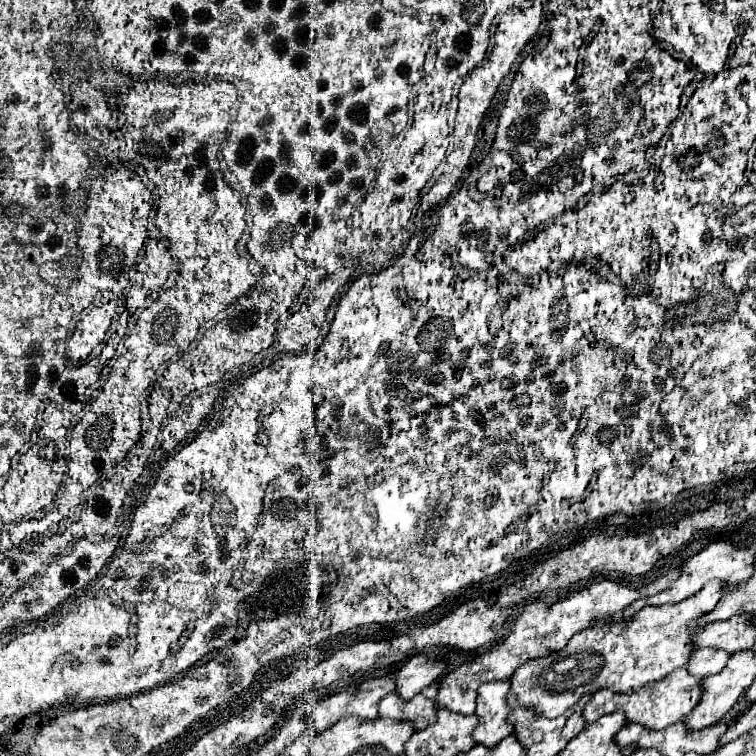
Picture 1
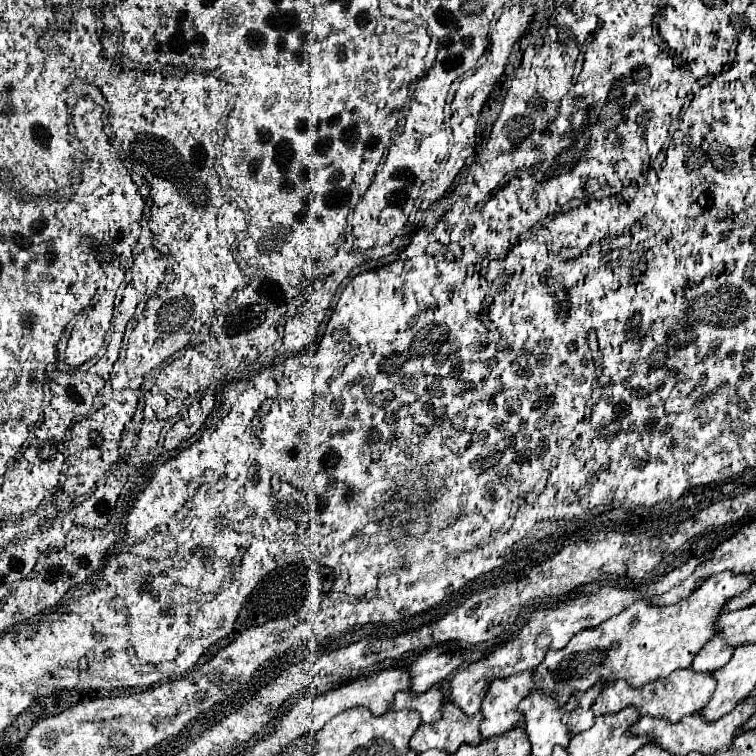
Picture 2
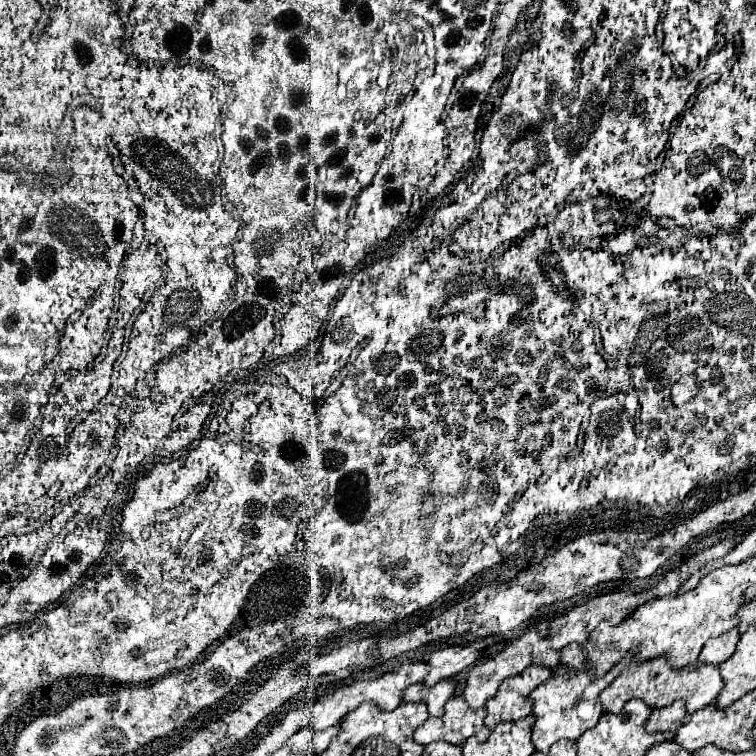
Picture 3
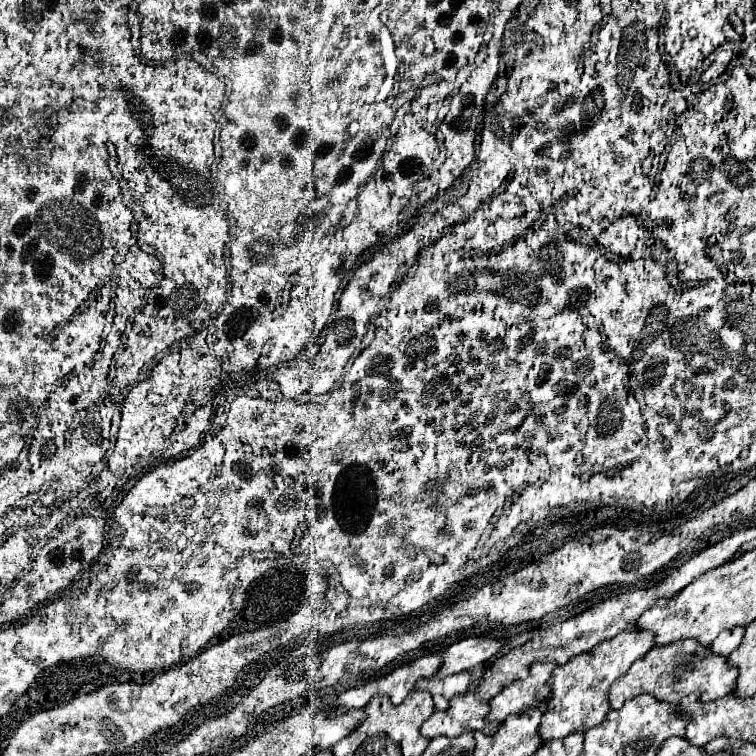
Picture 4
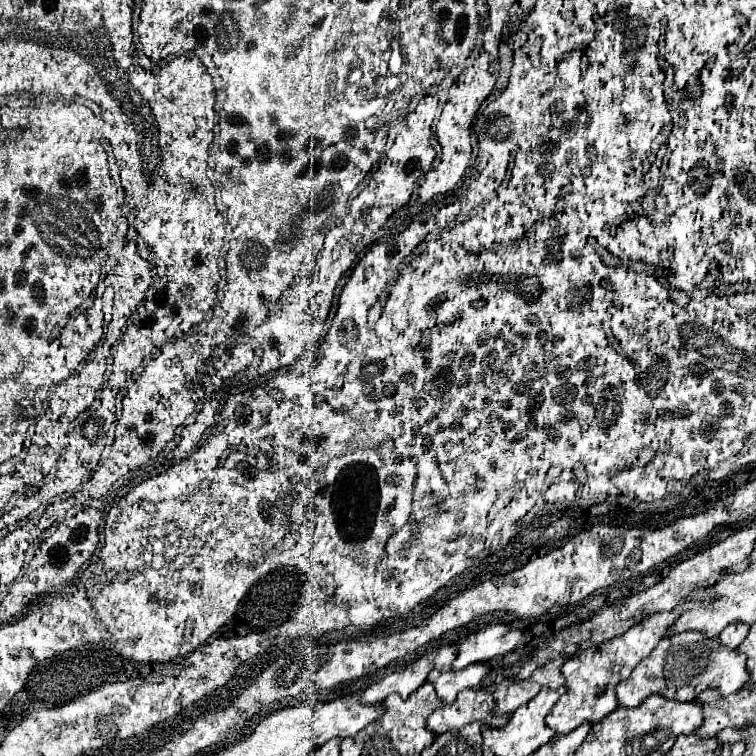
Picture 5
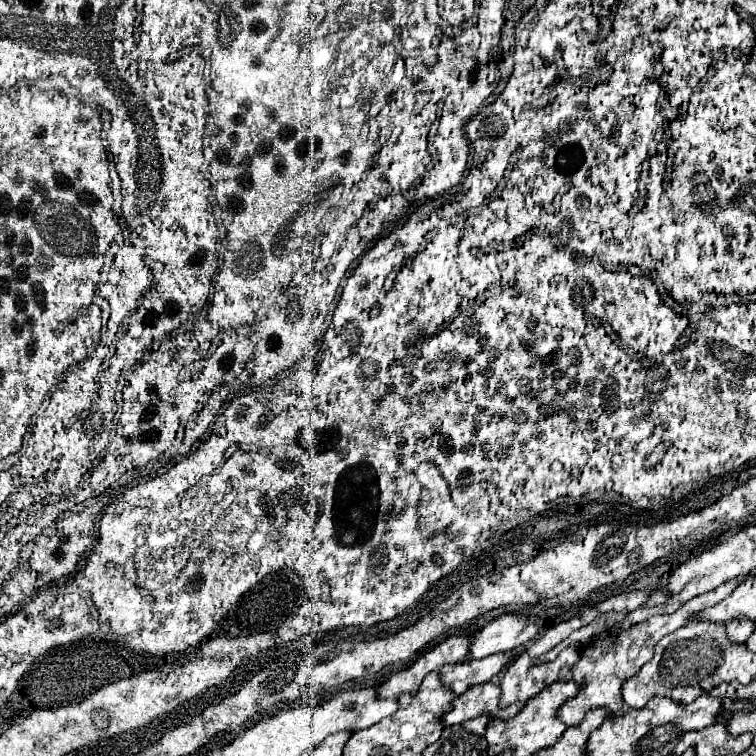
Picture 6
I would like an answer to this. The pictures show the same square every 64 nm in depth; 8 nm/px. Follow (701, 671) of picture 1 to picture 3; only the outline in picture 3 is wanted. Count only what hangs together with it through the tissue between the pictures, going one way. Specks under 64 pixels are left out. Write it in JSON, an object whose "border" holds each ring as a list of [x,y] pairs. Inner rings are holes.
{"border":[[[730,630],[722,636],[718,636],[716,640],[710,640],[708,644],[704,644],[700,656],[698,656],[698,664],[714,664],[720,666],[722,662],[726,662],[738,644],[740,636],[736,636],[736,630]]]}

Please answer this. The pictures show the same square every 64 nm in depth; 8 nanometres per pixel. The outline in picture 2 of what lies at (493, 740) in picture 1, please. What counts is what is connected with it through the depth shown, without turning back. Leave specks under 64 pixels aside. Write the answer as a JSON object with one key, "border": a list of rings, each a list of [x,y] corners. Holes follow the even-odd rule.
{"border":[[[528,670],[510,678],[492,680],[488,684],[488,692],[482,700],[482,740],[498,738],[504,732],[520,726],[520,712],[516,712],[516,704],[530,692],[530,688],[532,682]]]}

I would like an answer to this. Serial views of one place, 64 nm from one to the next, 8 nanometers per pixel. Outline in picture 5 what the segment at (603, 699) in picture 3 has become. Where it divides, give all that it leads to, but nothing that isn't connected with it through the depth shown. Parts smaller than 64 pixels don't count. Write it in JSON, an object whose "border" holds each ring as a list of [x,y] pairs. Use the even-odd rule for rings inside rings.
{"border":[[[682,632],[680,636],[662,638],[652,654],[632,670],[630,678],[616,684],[616,700],[626,708],[634,708],[652,694],[676,702],[690,702],[706,688],[718,690],[720,696],[728,696],[740,690],[744,680],[748,680],[748,672],[744,672],[744,656],[740,656],[740,652],[720,648],[716,638],[700,636],[700,632]]]}

